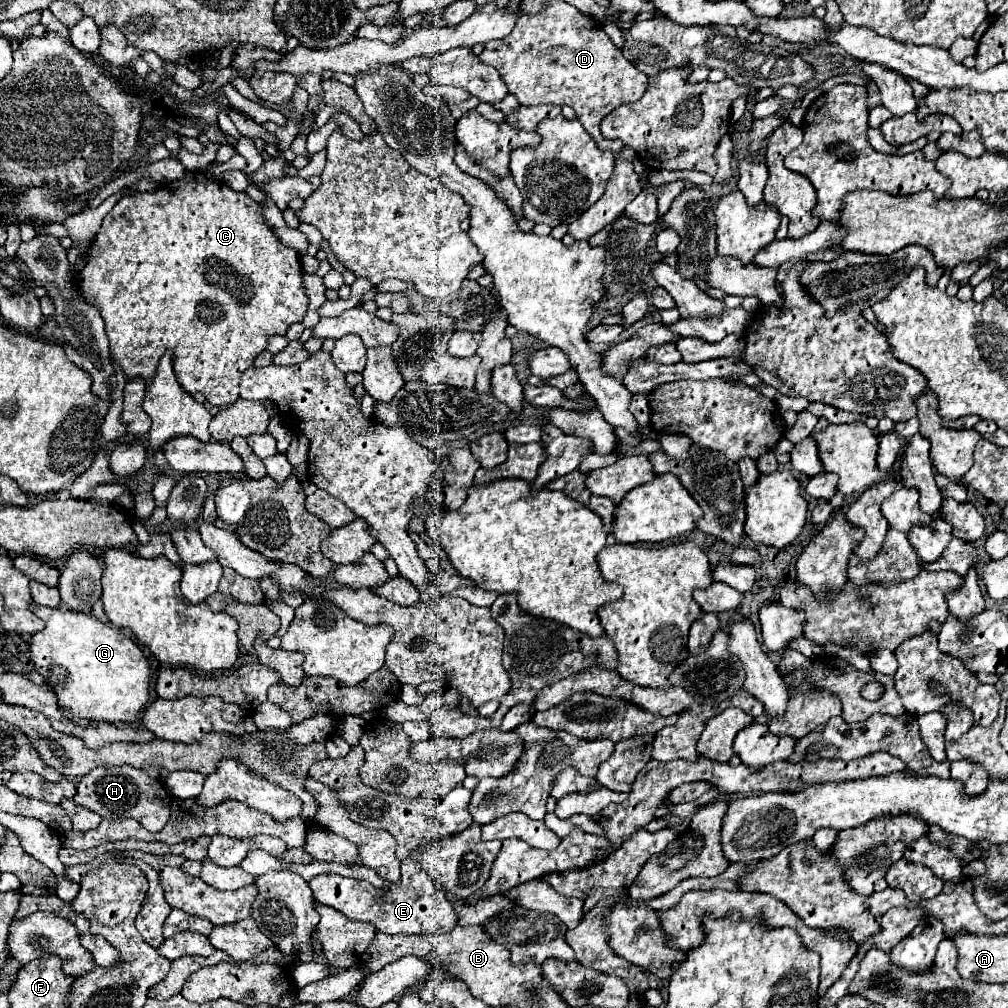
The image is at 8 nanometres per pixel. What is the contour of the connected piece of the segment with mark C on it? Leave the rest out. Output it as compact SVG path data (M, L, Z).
M186 170L184 178L168 182L156 192L150 192L150 194L136 192L136 194L122 196L122 200L106 214L94 244L86 250L86 256L88 256L88 262L86 262L84 270L78 274L78 288L84 296L84 300L88 304L94 304L100 310L100 314L106 322L106 334L110 338L110 352L112 352L114 360L122 366L126 380L132 380L134 376L152 380L156 374L158 360L162 358L162 354L166 350L172 350L174 352L174 372L176 372L180 386L188 394L202 392L208 398L208 402L214 406L228 406L238 400L240 376L254 364L254 358L266 350L268 338L284 336L294 322L302 322L302 318L306 316L306 310L308 310L308 296L306 296L306 288L302 282L302 264L300 264L298 252L292 248L286 248L282 242L278 242L278 238L272 234L272 230L264 224L262 208L258 202L254 202L246 192L232 190L222 180L206 178L204 172Z

